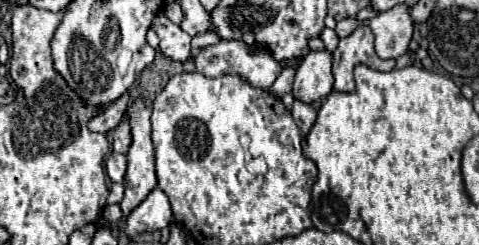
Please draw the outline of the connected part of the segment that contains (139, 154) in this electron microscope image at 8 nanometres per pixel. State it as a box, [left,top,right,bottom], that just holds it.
[121,99,157,219]

